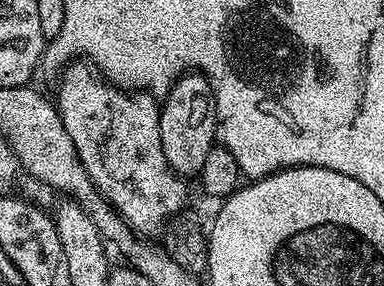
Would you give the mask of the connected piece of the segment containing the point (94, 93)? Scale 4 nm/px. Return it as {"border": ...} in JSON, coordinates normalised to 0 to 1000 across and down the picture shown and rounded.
{"border":[[[195,206],[159,245],[161,273],[151,283],[151,339],[146,336],[146,364],[151,371],[151,399],[156,416],[167,416],[167,444],[177,458],[177,476],[188,483],[188,503],[198,514],[198,542],[208,556],[208,570],[219,570],[219,591],[229,598],[229,612],[250,640],[250,654],[284,703],[289,724],[307,741],[320,766],[339,783],[339,797],[362,822],[401,822],[414,808],[435,797],[438,776],[456,752],[477,741],[487,727],[484,717],[484,647],[487,636],[464,608],[448,598],[448,584],[438,570],[438,556],[427,549],[427,514],[417,514],[417,353],[398,325],[388,318],[331,318],[310,311],[305,297],[289,297],[258,245],[247,241],[232,213],[221,206]]]}

